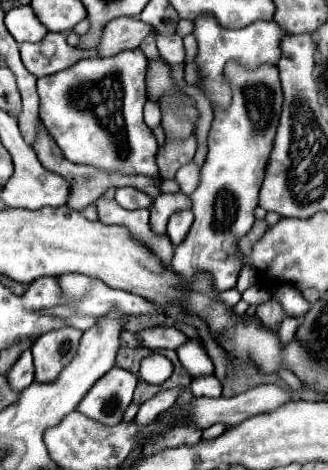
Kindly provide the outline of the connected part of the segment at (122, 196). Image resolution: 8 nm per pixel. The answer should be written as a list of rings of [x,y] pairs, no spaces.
[[[121,187],[121,189],[117,189],[117,193],[115,193],[115,201],[117,201],[123,209],[133,211],[133,209],[149,207],[153,199],[151,199],[149,195],[145,195],[145,193],[141,193],[139,189],[133,189],[133,187]]]

